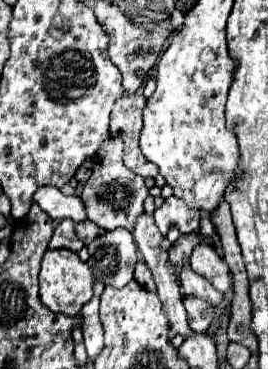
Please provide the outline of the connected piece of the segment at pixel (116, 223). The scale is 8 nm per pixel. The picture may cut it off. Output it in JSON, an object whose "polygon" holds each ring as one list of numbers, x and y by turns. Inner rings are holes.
{"polygon":[[118,135,106,137,100,151,98,151,98,157,94,159,94,163,96,163,94,171,82,191,88,219,94,221,104,231,112,231,118,227,132,231,136,217,140,217,144,213,142,203,148,197,148,187,144,185,144,179,124,167,122,151,124,151,124,143]]}

